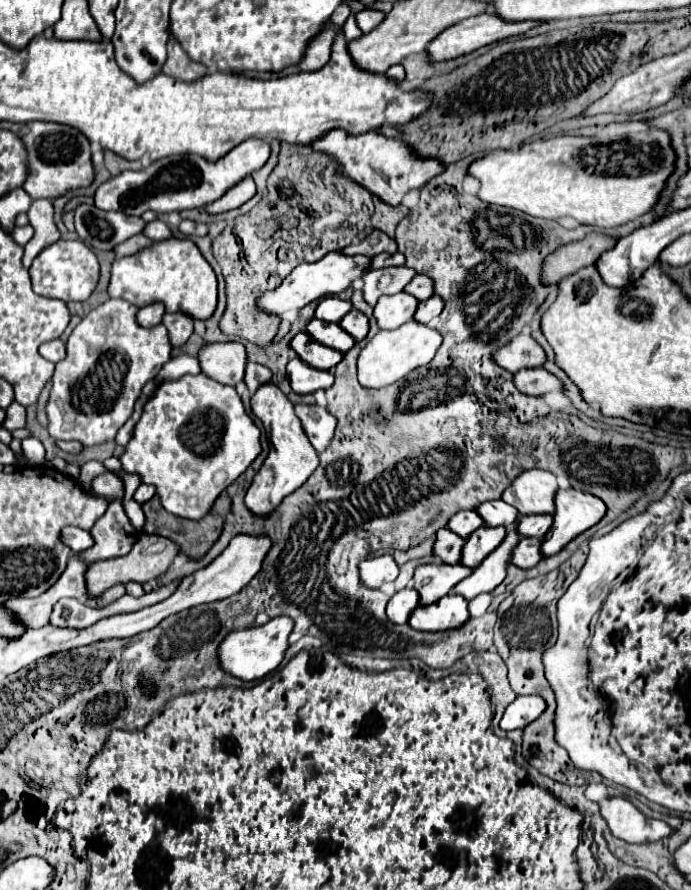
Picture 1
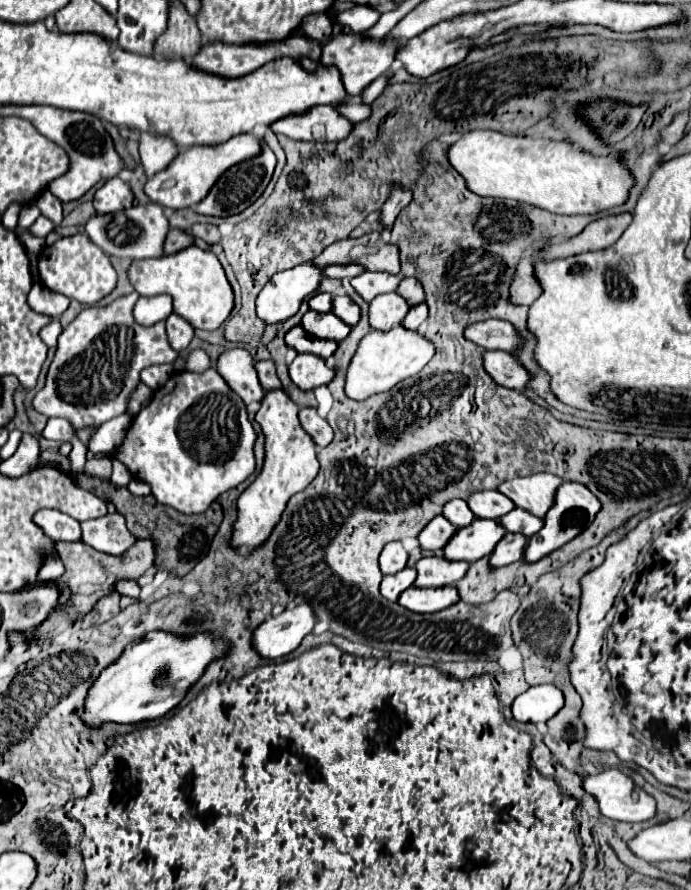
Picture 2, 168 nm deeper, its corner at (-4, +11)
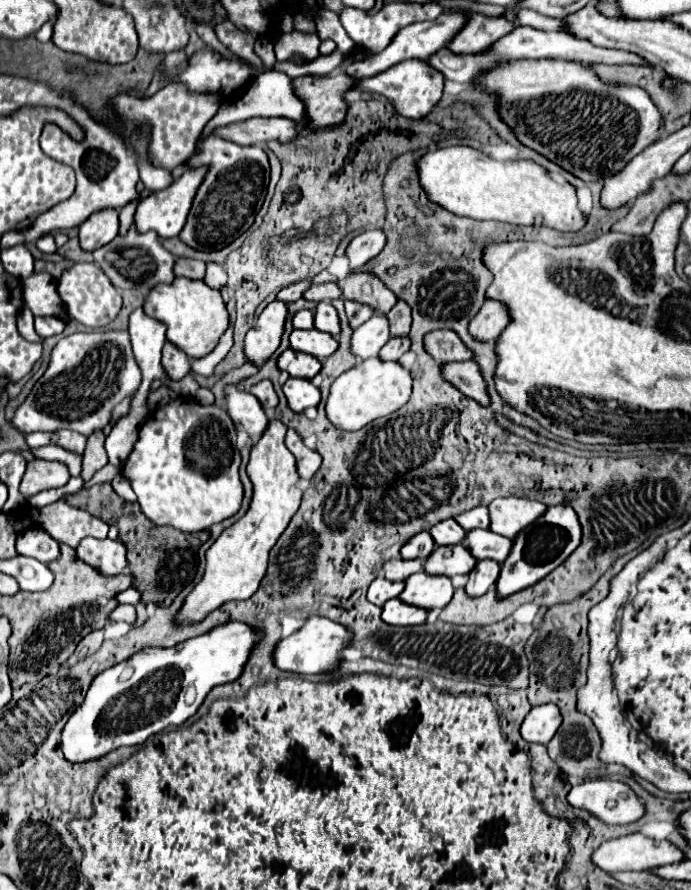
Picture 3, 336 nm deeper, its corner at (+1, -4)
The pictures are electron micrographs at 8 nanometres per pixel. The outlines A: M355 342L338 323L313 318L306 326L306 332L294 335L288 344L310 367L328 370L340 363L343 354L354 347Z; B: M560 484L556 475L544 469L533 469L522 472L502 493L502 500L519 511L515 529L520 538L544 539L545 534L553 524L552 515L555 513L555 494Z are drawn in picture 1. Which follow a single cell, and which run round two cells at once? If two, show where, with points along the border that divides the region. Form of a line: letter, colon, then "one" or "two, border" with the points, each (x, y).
A: two, border (306, 332), (314, 340), (338, 350), (342, 354)
B: two, border (551, 515), (523, 514), (520, 516)

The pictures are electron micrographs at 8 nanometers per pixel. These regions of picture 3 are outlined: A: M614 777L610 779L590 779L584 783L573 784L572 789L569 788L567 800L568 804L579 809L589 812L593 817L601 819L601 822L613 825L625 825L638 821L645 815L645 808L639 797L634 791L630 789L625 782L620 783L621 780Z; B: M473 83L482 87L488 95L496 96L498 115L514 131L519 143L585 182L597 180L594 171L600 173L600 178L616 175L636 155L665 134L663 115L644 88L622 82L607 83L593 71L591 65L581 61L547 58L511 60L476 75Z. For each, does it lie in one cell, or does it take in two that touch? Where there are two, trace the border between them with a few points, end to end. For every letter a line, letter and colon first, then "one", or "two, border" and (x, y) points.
A: one
B: one

